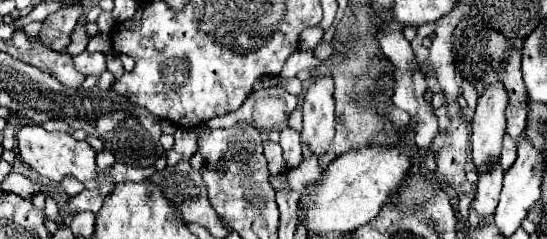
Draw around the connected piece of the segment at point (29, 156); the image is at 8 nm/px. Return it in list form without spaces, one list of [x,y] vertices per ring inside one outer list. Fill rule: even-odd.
[[[24,124],[18,130],[16,140],[18,140],[18,154],[22,162],[44,178],[60,182],[64,176],[74,176],[80,182],[86,182],[96,178],[98,174],[96,152],[92,150],[92,146],[86,140],[82,142],[74,140],[68,132],[46,132],[40,124]]]

